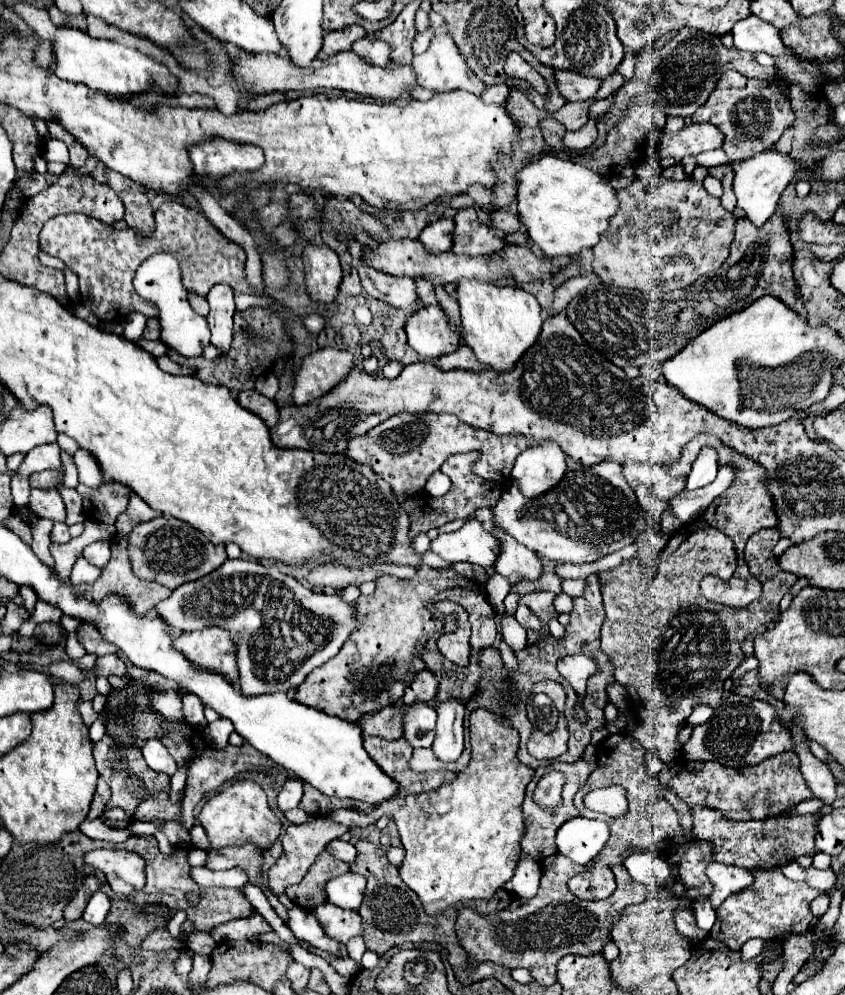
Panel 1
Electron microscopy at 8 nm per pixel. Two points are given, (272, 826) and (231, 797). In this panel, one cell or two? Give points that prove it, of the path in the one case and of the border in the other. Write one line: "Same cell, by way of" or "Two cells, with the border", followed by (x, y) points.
Same cell, by way of (255, 825)

